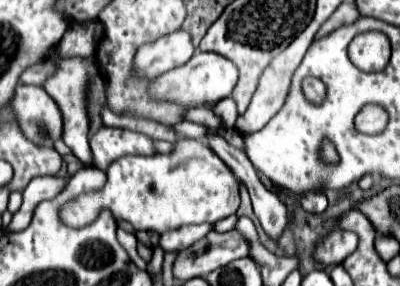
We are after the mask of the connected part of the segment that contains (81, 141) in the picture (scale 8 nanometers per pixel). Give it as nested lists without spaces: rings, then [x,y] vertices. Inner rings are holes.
[[[52,53],[52,59],[58,61],[58,71],[54,77],[50,77],[44,85],[44,89],[48,91],[48,95],[56,101],[56,105],[60,107],[62,113],[62,121],[64,121],[64,143],[72,149],[72,153],[84,163],[84,165],[92,165],[92,151],[88,145],[88,115],[86,115],[86,83],[90,75],[96,75],[96,61],[94,57],[90,59],[76,59],[72,57],[72,61],[60,61],[60,57],[56,53]]]

